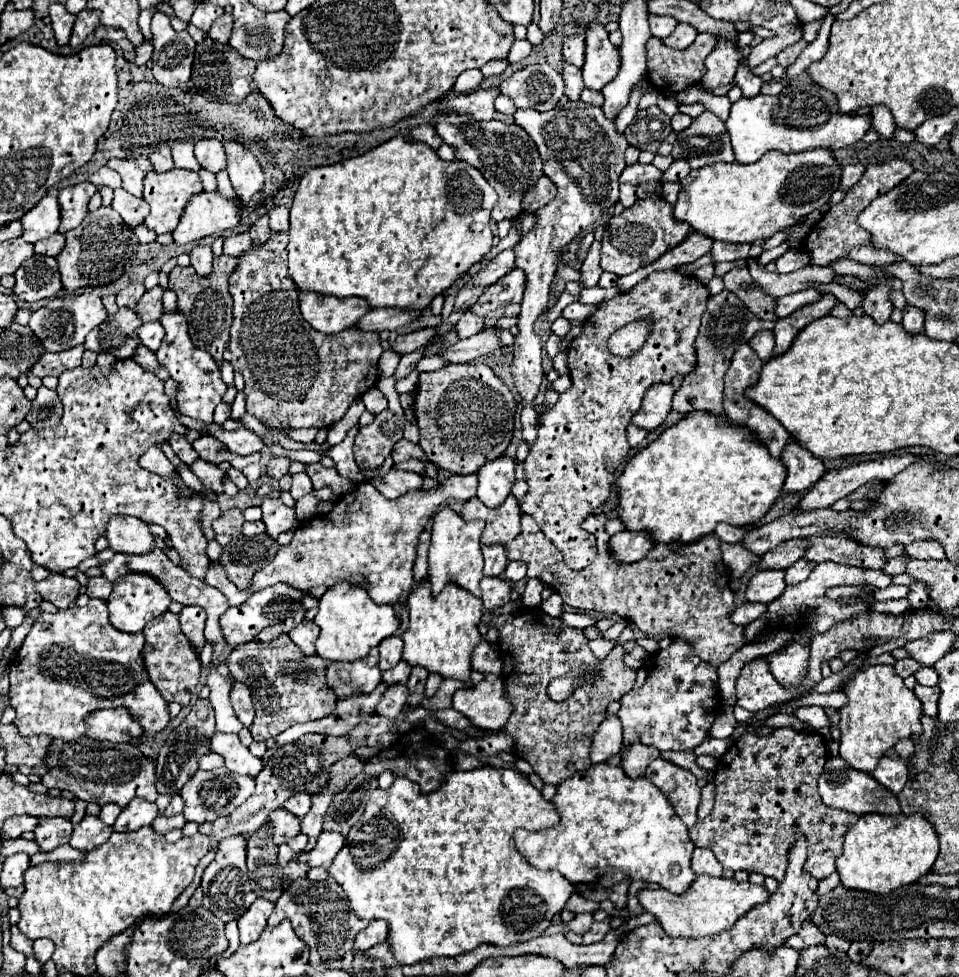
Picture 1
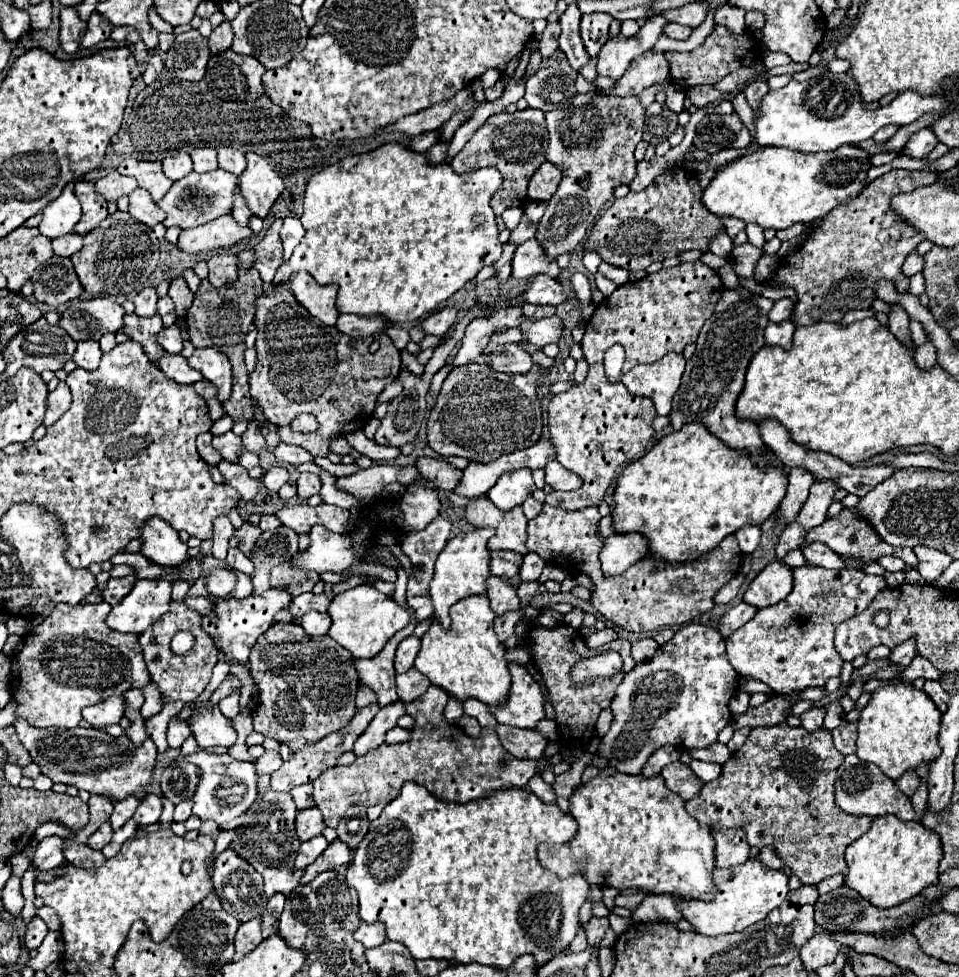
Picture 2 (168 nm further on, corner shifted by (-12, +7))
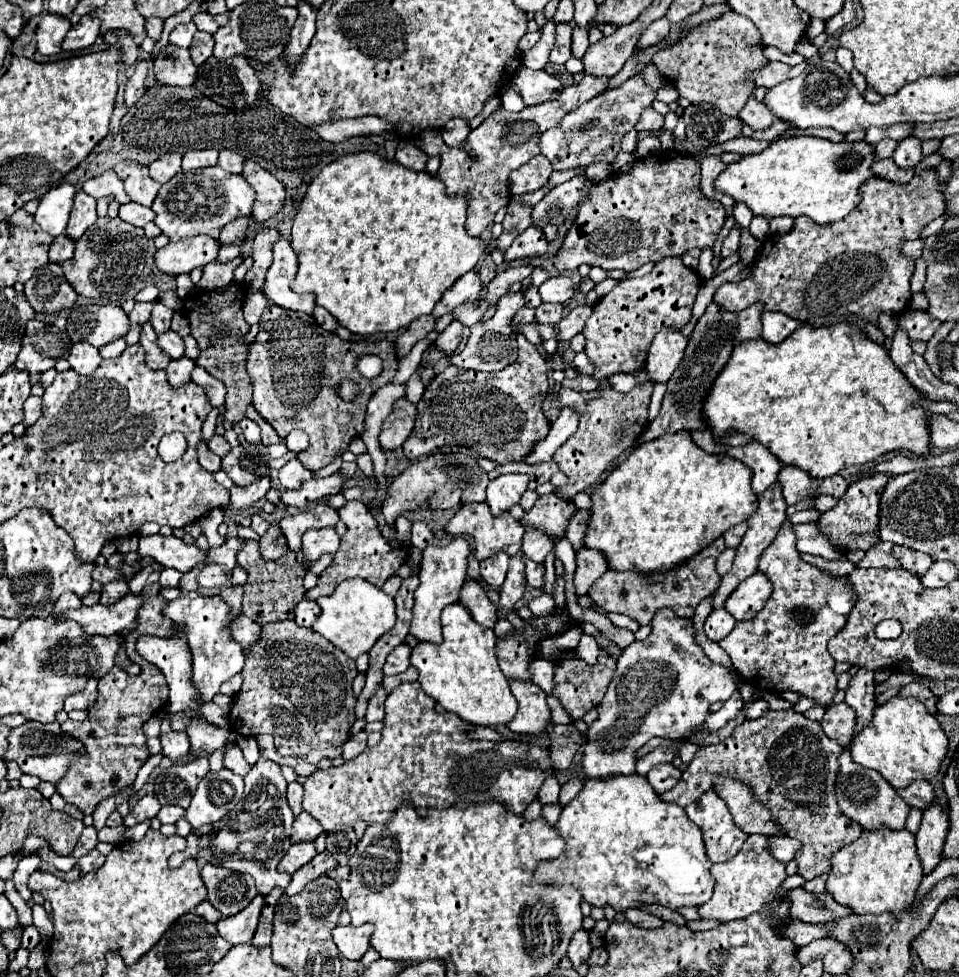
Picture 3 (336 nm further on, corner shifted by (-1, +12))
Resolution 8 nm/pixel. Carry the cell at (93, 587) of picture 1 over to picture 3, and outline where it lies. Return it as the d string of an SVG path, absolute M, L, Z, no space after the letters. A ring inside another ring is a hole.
M109 582L103 586L101 590L101 604L115 604L117 600L121 600L121 596L125 596L129 592L127 582Z

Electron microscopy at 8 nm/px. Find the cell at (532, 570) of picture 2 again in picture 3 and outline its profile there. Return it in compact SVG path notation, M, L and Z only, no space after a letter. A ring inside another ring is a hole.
M525 556L525 564L527 564L527 584L533 586L533 588L543 588L545 586L545 580L543 580L545 564L543 562L533 562L527 556Z

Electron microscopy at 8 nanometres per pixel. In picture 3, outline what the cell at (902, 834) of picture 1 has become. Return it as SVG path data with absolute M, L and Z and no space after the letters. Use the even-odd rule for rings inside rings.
M907 830L863 832L857 842L843 846L831 858L831 872L825 892L851 908L855 914L893 914L901 916L911 908L915 892L923 880L923 868L915 850L915 834Z

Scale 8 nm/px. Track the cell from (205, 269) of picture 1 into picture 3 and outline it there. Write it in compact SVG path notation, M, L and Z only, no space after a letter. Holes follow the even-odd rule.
M243 256L235 258L233 262L221 264L221 262L211 262L203 268L203 278L199 282L199 288L205 292L211 292L215 288L223 288L233 280L233 272L235 268L243 262Z

